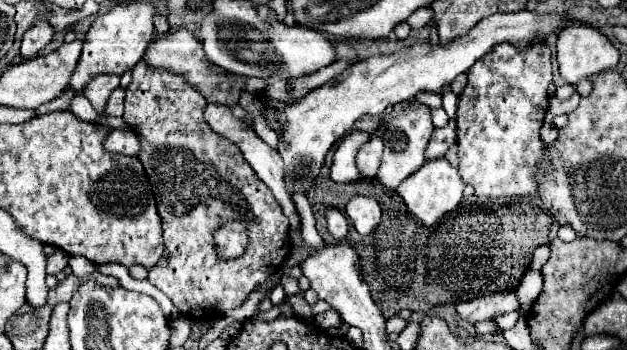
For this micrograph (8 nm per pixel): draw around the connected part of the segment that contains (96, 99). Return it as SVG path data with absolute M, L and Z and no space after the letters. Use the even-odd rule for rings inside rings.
M100 74L96 78L92 78L88 82L88 86L84 88L84 96L90 100L90 104L94 106L94 110L98 112L98 116L104 114L106 102L110 98L110 92L118 86L118 76L108 76L108 74Z

